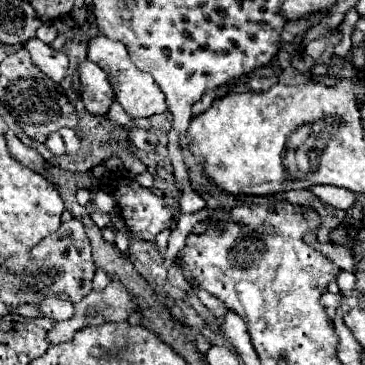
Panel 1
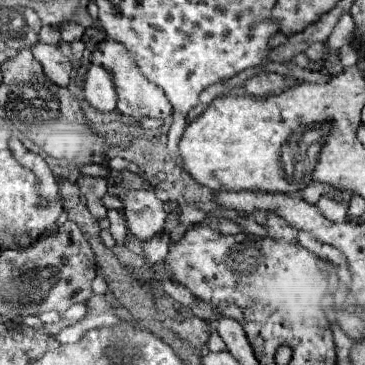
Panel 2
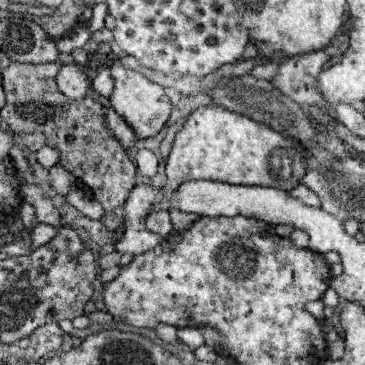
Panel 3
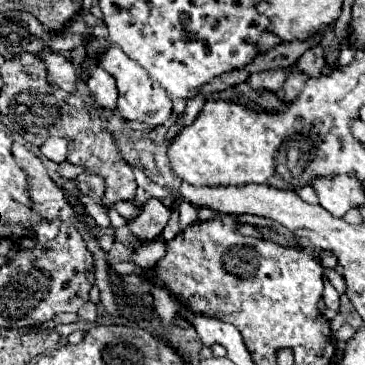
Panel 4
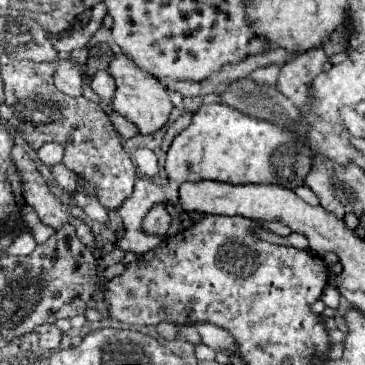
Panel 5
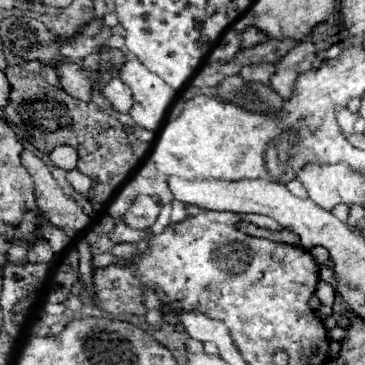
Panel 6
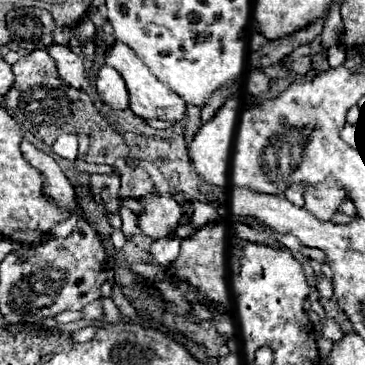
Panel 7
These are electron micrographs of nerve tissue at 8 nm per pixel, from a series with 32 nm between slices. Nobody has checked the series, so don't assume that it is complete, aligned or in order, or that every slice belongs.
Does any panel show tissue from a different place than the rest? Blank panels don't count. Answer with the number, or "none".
none

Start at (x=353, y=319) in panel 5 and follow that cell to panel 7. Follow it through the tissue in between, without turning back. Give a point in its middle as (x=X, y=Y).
(x=352, y=360)

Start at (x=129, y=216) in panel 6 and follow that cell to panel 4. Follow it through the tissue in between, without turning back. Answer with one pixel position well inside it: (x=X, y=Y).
(x=151, y=225)

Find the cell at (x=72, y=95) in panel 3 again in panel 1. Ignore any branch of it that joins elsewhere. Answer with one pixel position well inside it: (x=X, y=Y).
(x=53, y=64)

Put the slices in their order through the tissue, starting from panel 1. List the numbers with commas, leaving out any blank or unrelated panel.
1, 2, 7, 4, 6, 5, 3

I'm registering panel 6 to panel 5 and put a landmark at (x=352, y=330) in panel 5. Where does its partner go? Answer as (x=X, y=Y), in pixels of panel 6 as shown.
(x=348, y=328)

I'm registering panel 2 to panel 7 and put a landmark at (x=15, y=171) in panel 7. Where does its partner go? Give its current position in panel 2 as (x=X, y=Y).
(x=5, y=172)

